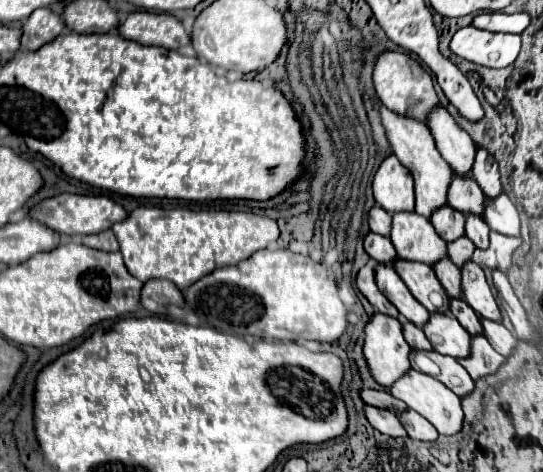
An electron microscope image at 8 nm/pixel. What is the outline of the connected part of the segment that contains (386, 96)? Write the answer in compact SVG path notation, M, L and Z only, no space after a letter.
M399 52L381 54L375 64L375 70L373 70L373 82L375 82L375 90L377 90L377 96L383 102L383 106L387 106L389 110L393 110L399 116L409 116L409 118L415 118L415 120L427 124L431 110L435 106L439 106L439 98L435 94L431 76L421 68L421 64L417 60L413 60L407 54L399 54Z

